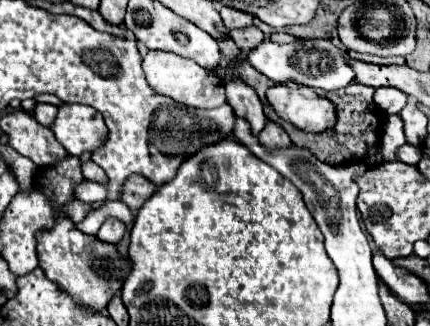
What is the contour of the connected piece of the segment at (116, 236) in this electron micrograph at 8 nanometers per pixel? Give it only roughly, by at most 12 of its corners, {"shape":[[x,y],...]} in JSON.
{"shape":[[111,216],[103,222],[97,236],[117,244],[125,234],[125,224]]}

